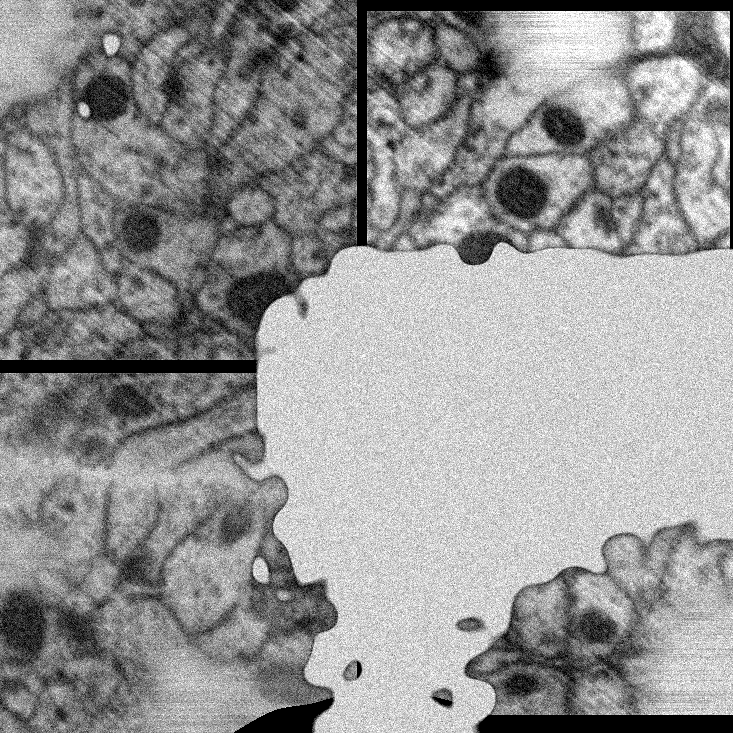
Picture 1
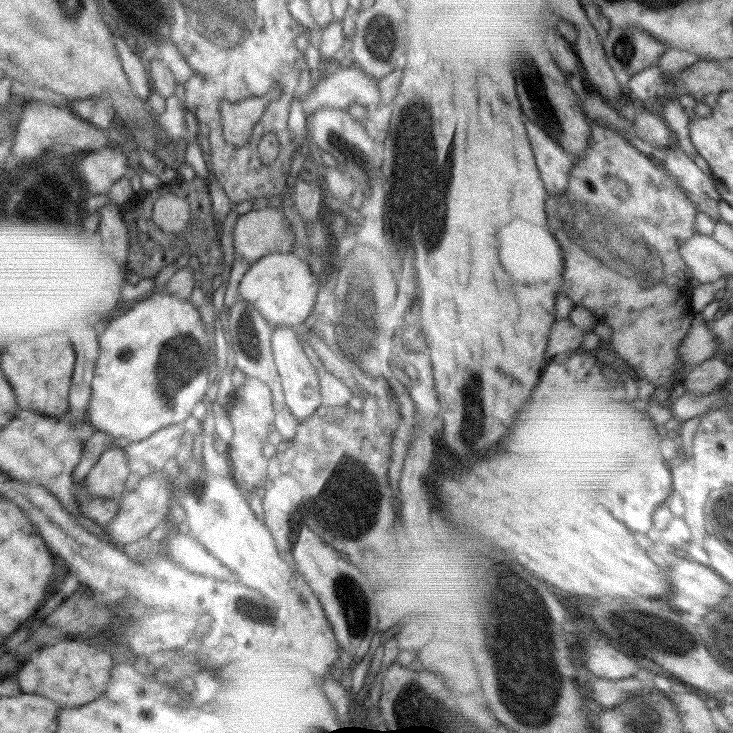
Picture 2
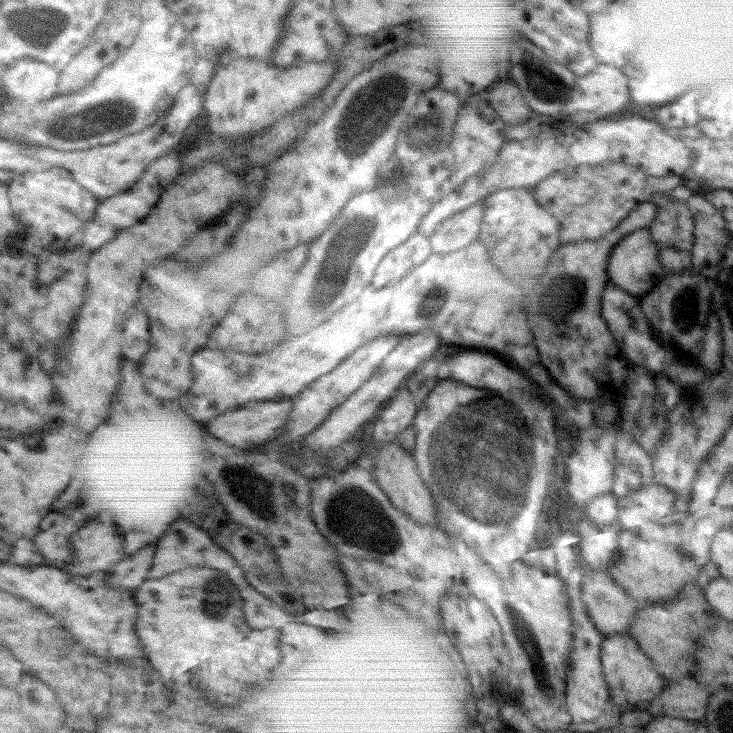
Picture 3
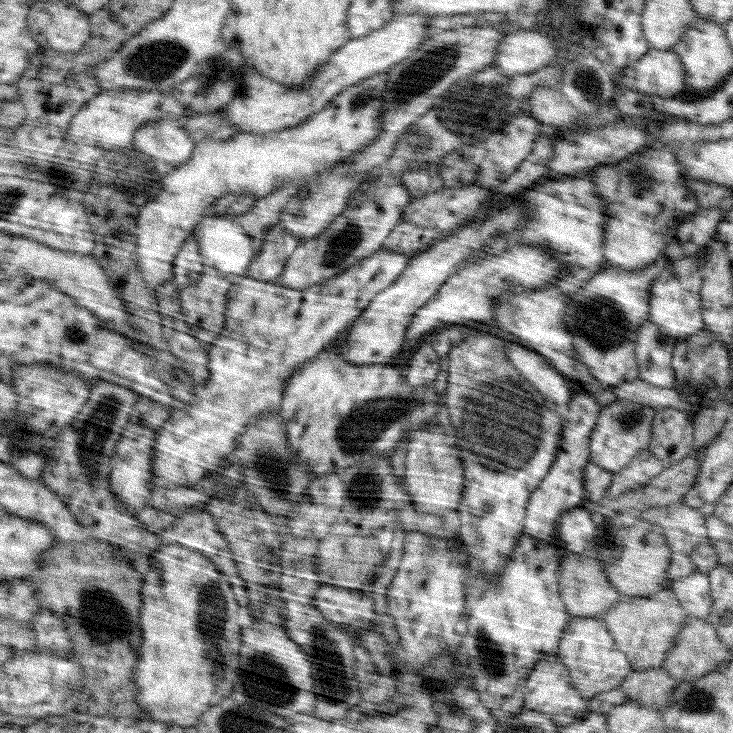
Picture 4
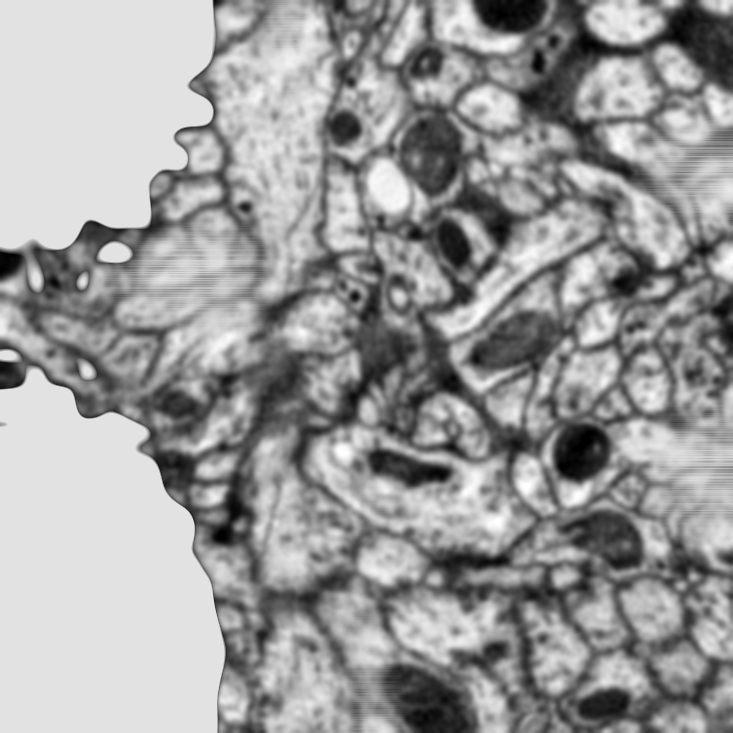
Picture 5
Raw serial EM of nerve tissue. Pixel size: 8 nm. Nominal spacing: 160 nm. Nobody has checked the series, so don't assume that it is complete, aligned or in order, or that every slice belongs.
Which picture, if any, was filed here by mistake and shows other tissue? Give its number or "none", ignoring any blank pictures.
2

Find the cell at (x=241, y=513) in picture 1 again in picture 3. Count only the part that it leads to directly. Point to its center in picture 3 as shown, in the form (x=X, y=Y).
(x=192, y=621)

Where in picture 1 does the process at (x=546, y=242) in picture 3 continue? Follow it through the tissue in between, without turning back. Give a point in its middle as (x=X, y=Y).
(x=478, y=245)

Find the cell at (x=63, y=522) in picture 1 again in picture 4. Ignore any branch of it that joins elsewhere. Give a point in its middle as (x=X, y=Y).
(x=133, y=478)

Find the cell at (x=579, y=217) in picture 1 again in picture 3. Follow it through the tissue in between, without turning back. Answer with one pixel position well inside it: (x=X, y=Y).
(x=635, y=266)

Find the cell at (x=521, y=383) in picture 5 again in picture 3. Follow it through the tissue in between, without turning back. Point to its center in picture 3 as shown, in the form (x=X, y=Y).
(x=458, y=289)

